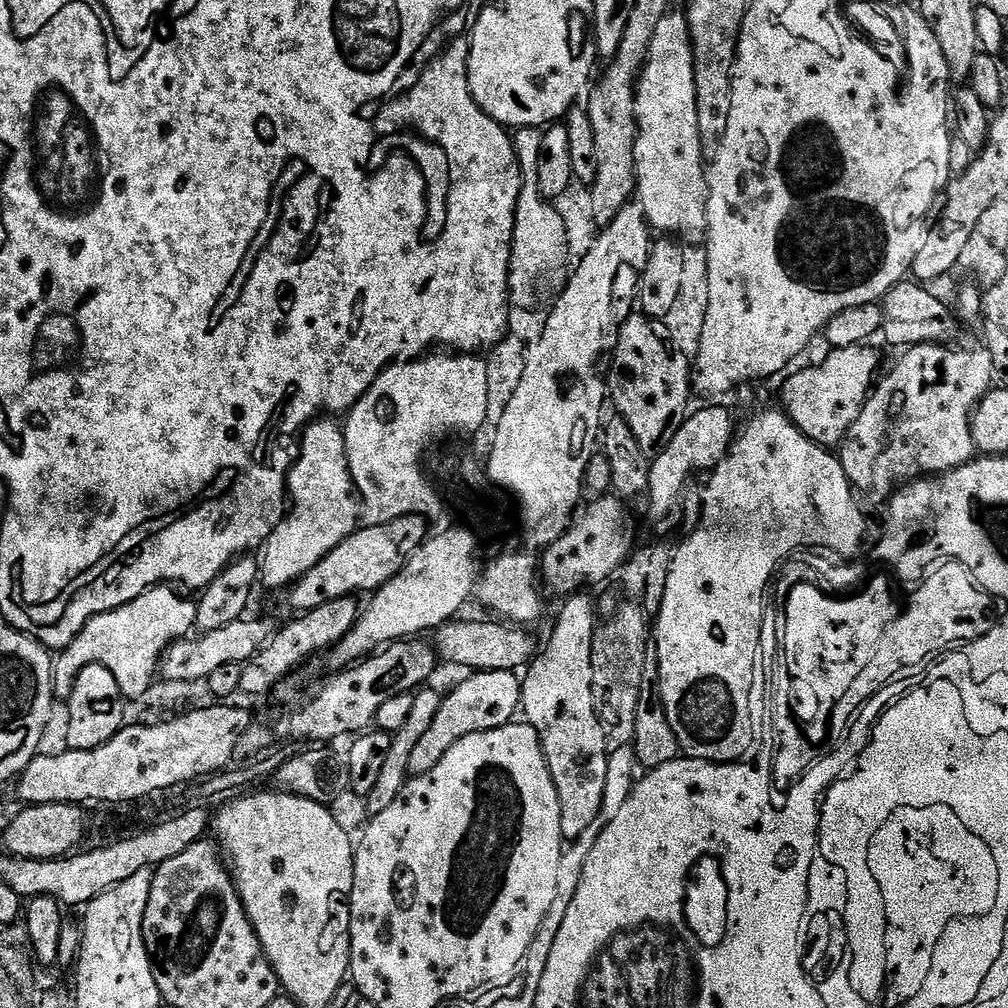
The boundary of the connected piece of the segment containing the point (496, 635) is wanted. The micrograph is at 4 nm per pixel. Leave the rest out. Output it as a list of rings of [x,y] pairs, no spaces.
[[[457,619],[435,629],[434,647],[441,661],[449,660],[460,668],[472,668],[476,672],[516,672],[527,669],[538,655],[538,644],[531,631],[504,622],[483,624],[480,620]]]

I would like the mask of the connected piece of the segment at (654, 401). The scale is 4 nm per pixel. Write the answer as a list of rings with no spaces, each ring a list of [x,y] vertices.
[[[633,314],[621,324],[618,342],[611,356],[610,375],[606,380],[611,403],[612,400],[616,403],[616,408],[620,411],[617,412],[619,419],[628,423],[638,446],[649,457],[655,458],[670,446],[674,434],[678,434],[690,415],[688,399],[694,396],[694,372],[690,367],[690,357],[676,345],[663,319],[652,319],[643,314]]]

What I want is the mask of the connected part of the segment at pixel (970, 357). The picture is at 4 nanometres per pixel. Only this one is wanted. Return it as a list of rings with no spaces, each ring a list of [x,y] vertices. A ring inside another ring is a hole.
[[[943,344],[911,345],[905,351],[908,353],[885,376],[883,373],[879,377],[858,422],[854,422],[838,448],[840,465],[846,470],[853,489],[861,497],[887,501],[901,486],[921,478],[952,472],[977,455],[978,449],[972,437],[971,415],[976,411],[980,399],[994,384],[991,354],[984,346],[979,346],[973,352],[955,352],[952,348],[955,347]]]

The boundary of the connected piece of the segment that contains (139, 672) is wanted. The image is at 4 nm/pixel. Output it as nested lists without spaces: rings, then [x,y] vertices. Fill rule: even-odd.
[[[172,586],[148,588],[138,598],[131,600],[129,604],[90,618],[90,622],[86,622],[86,626],[76,635],[74,642],[70,642],[70,646],[66,646],[55,657],[52,669],[52,691],[55,698],[59,701],[68,701],[74,690],[74,682],[78,682],[78,674],[82,674],[82,670],[86,670],[86,666],[101,664],[106,666],[106,670],[110,670],[110,674],[114,674],[125,701],[132,702],[132,700],[140,699],[143,701],[157,679],[158,661],[167,652],[170,645],[176,643],[177,640],[185,639],[191,633],[188,631],[193,631],[196,628],[197,601],[179,596],[175,590],[177,591]]]

